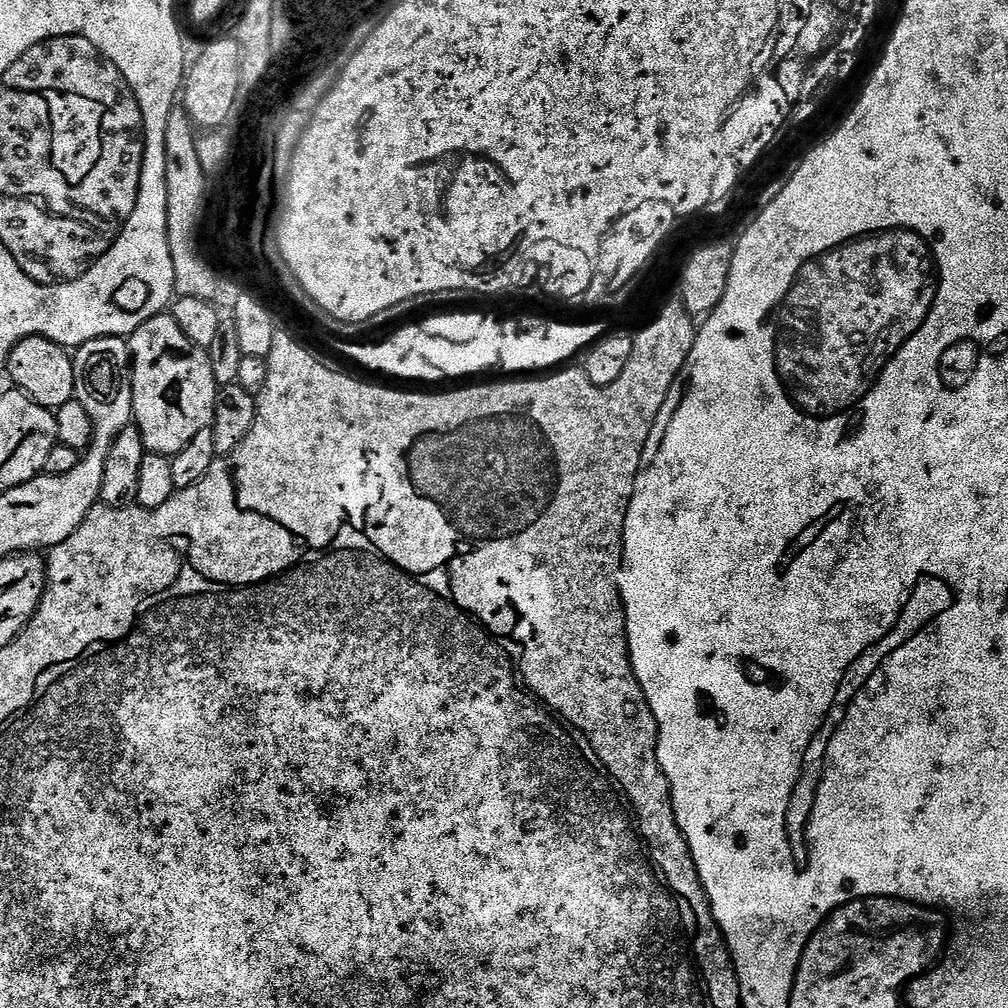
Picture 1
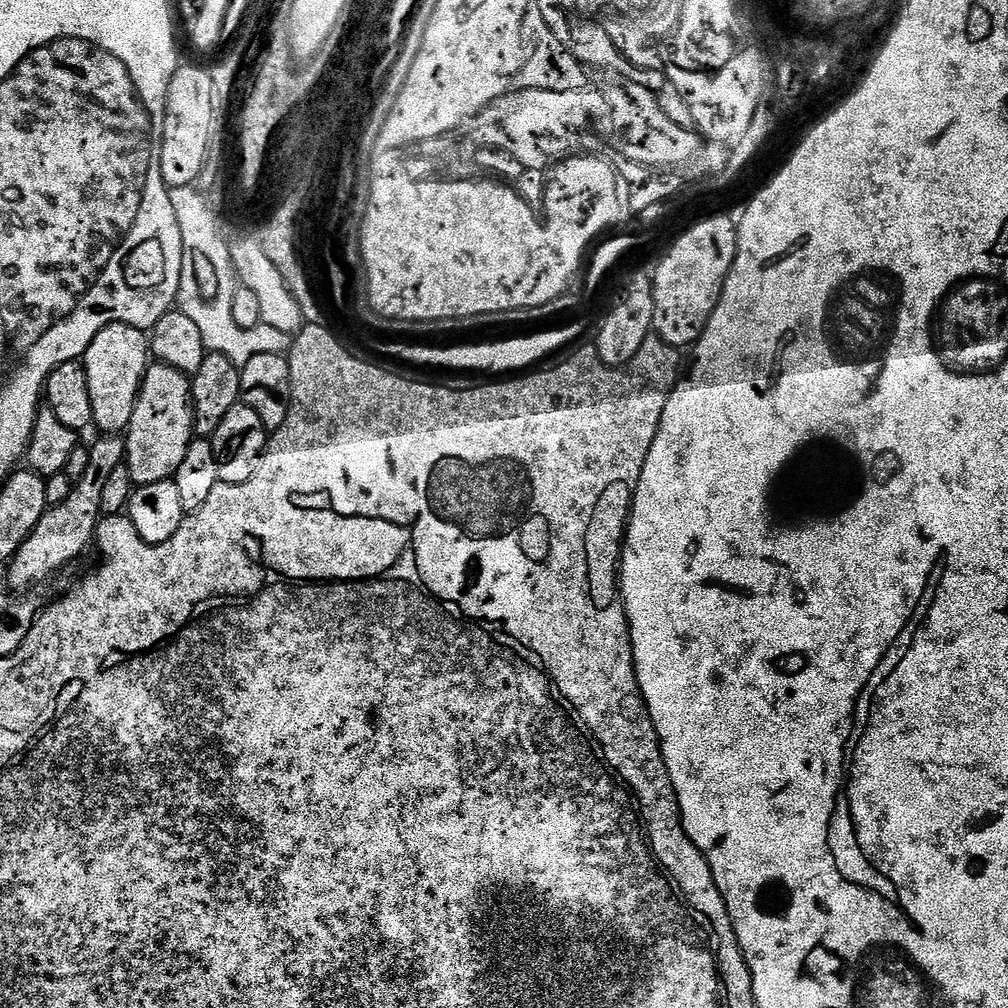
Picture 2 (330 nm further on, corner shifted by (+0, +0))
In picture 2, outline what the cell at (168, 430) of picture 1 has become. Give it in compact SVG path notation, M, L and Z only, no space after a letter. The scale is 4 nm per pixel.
M159 362L149 363L144 373L144 382L140 386L140 396L136 399L136 409L132 422L126 429L126 467L132 475L133 485L139 486L150 482L162 482L173 479L186 458L186 450L192 445L196 431L196 409L193 403L193 381L177 368Z

